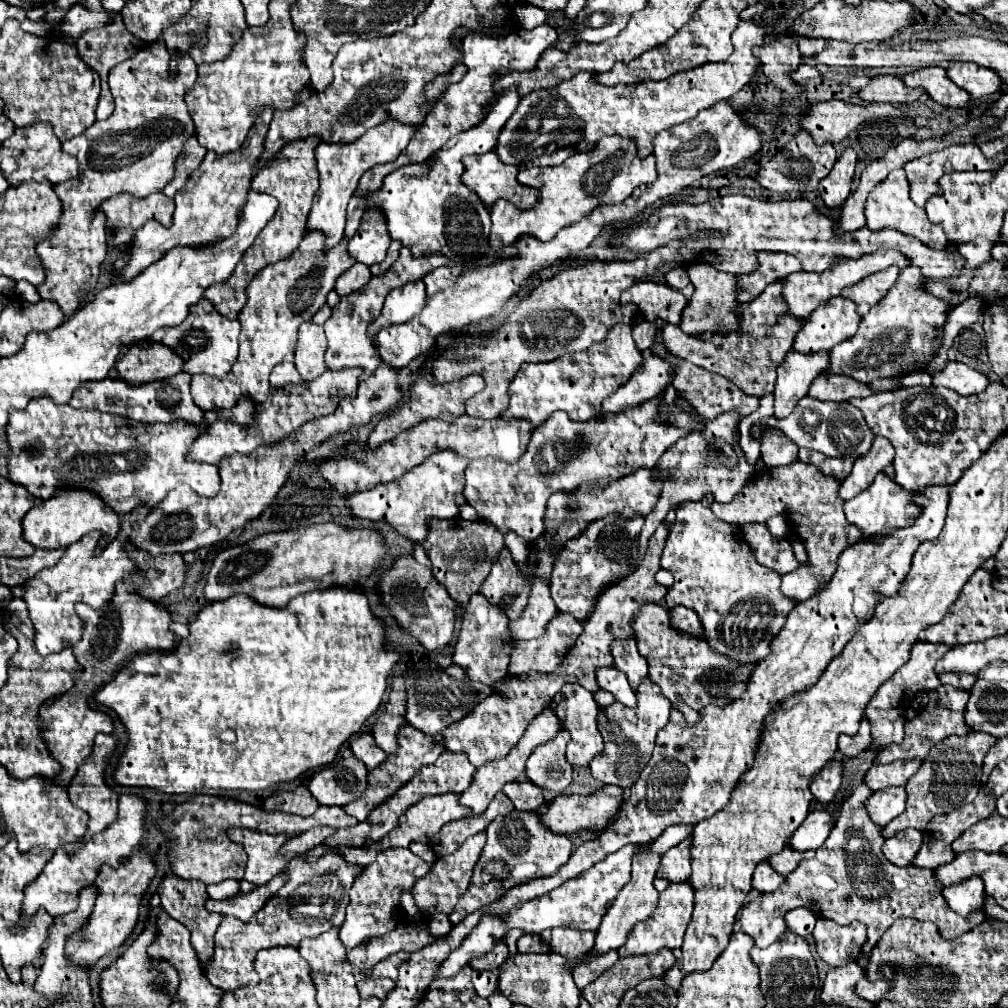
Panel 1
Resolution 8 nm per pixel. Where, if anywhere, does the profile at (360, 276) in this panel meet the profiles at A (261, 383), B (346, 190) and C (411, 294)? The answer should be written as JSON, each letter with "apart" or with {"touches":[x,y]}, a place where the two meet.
{"A":{"touches":[343,273]},"B":"apart","C":"apart"}

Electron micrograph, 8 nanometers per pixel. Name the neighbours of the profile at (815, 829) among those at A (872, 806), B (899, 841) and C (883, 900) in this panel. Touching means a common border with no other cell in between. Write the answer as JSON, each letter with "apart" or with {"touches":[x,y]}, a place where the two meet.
{"A":"apart","B":"apart","C":{"touches":[828,835]}}

